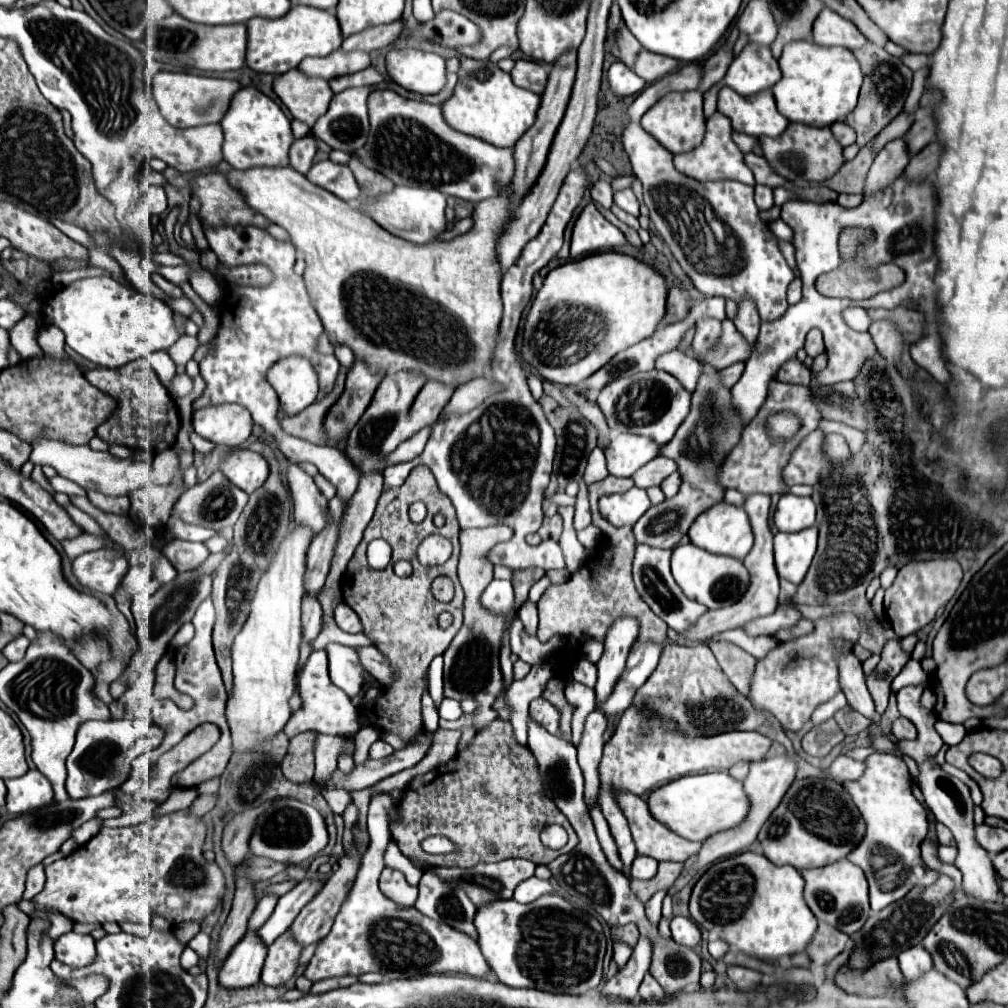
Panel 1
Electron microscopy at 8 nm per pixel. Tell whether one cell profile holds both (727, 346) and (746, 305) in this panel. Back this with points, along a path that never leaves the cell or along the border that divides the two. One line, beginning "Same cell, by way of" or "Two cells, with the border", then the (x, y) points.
Two cells, with the border (732, 320), (735, 323), (737, 330), (739, 330), (739, 332), (745, 337), (747, 344), (753, 346)

